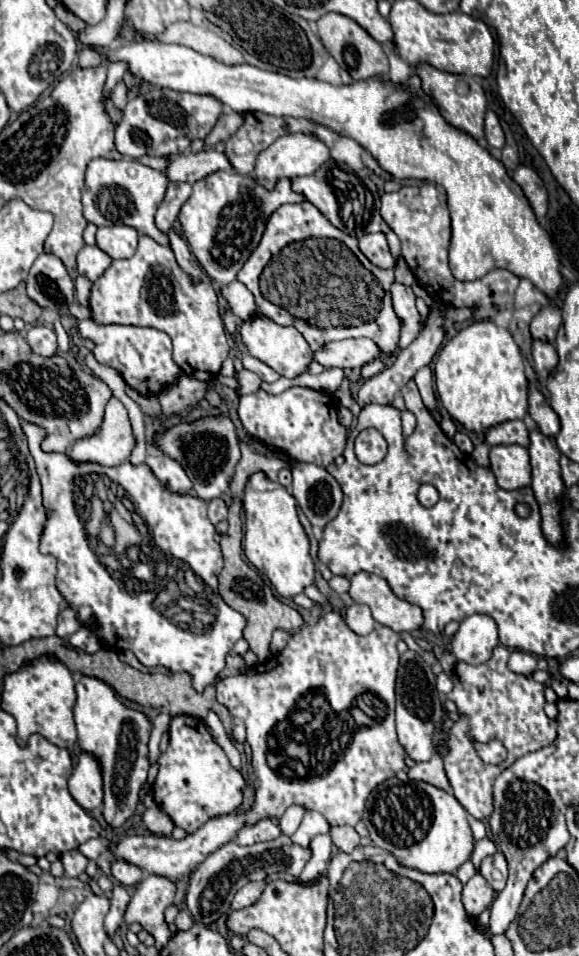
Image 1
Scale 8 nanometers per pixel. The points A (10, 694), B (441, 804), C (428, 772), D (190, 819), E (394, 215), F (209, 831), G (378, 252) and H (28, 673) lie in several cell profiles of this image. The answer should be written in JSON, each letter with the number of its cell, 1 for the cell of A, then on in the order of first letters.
{"A":1,"B":2,"C":3,"D":4,"E":5,"F":6,"G":7,"H":1}

